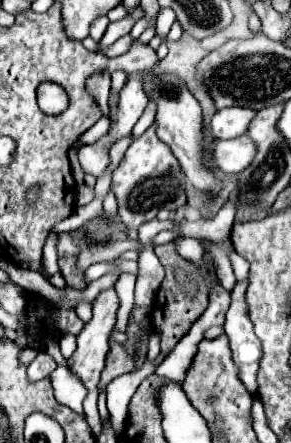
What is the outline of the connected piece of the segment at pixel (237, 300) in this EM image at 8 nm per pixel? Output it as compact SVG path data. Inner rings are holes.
M249 279L235 285L231 293L231 305L227 310L225 320L225 332L231 342L233 360L239 366L241 382L247 386L251 394L257 394L257 370L261 360L261 342L253 332L253 324L247 316L247 302L245 292L249 285Z

